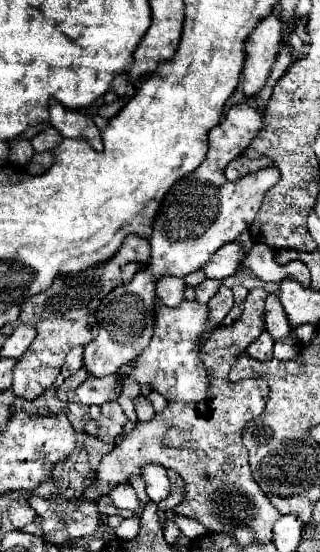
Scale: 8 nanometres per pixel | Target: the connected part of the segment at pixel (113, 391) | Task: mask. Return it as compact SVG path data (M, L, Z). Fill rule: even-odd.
M118 374L104 378L88 378L84 384L76 388L78 400L86 406L102 406L108 400L118 400L122 392L122 378Z

